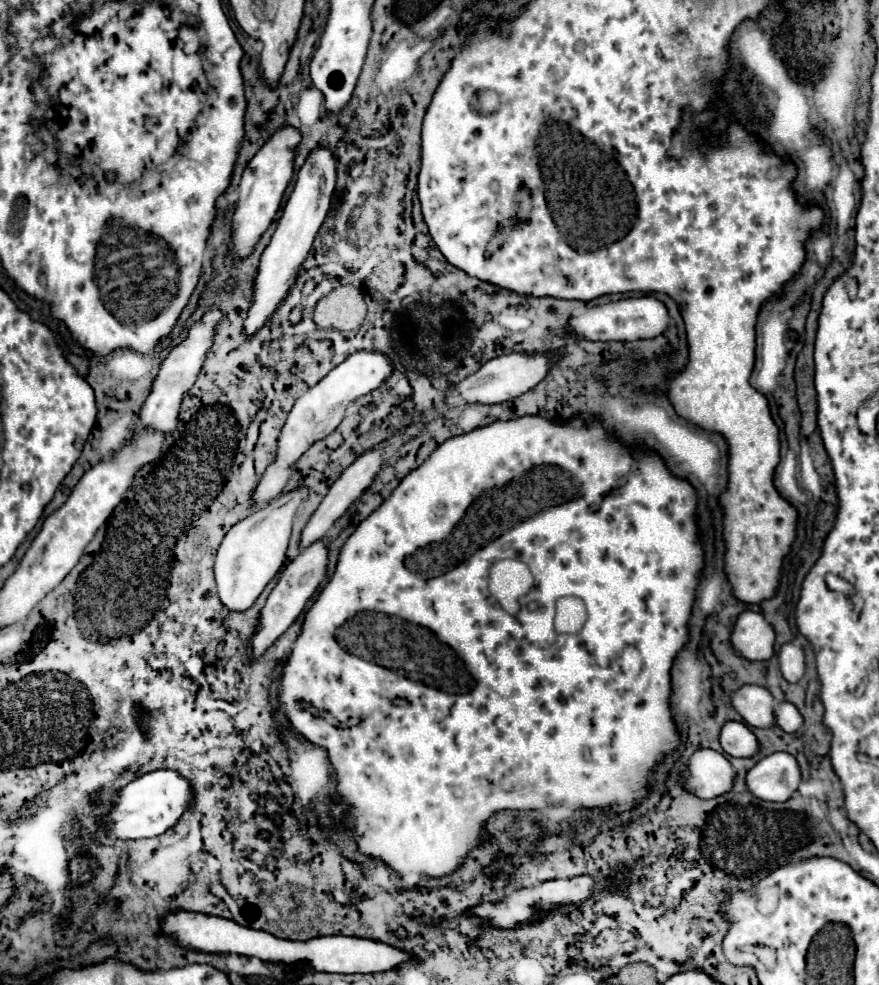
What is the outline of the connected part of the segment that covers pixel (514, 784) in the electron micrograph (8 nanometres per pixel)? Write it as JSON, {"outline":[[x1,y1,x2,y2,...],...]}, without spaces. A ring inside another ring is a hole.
{"outline":[[520,416,496,420,488,426,480,426,468,434,442,442,422,466,402,478,390,498,362,520,354,534,344,542,334,576,306,612,302,630,292,644,290,658,286,660,280,676,280,710,288,716,290,726,296,728,296,736,328,752,330,764,336,772,338,796,328,800,328,814,334,826,340,832,354,832,358,850,384,862,400,878,408,872,442,878,456,872,472,848,484,844,484,824,500,810,546,808,546,802,549,802,551,806,570,804,572,810,600,808,606,816,616,816,638,808,638,804,642,804,642,800,652,792,650,776,656,766,660,766,666,756,680,746,680,732,670,710,670,670,674,666,674,658,690,640,688,620,692,618,696,586,700,584,704,570,704,548,698,540,696,508,696,488,688,480,674,476,660,454,646,450,644,446,626,444,598,418,572,416,558,422,544,416],[502,558,516,558,530,566,536,578,536,610,528,610,528,602,522,602,520,616,510,616,500,608,496,598,490,596,486,582,488,570],[562,596,582,598,588,610,588,620,576,634,576,640,568,640,568,634,556,634,552,628,554,602],[516,628,520,628,520,644,516,646,520,652,512,652,512,644,516,644]]}

